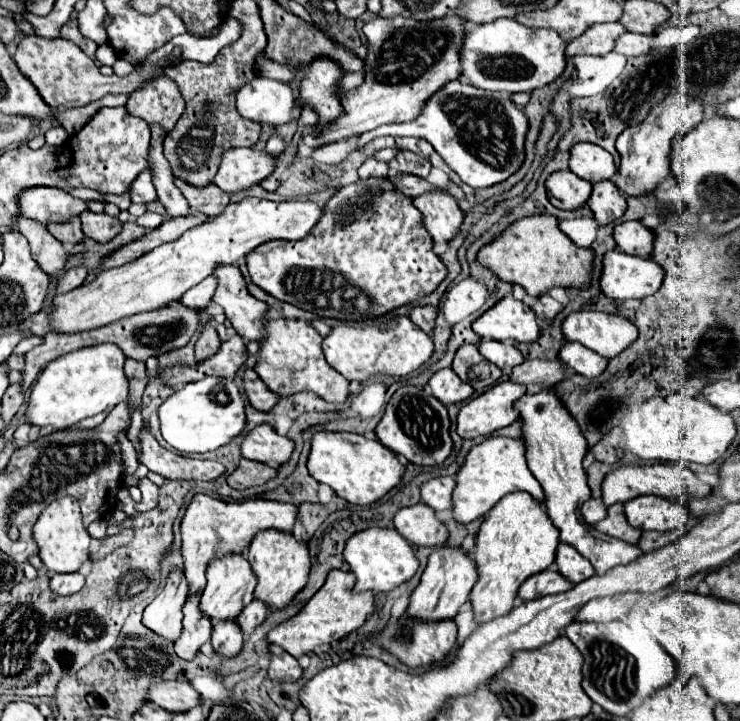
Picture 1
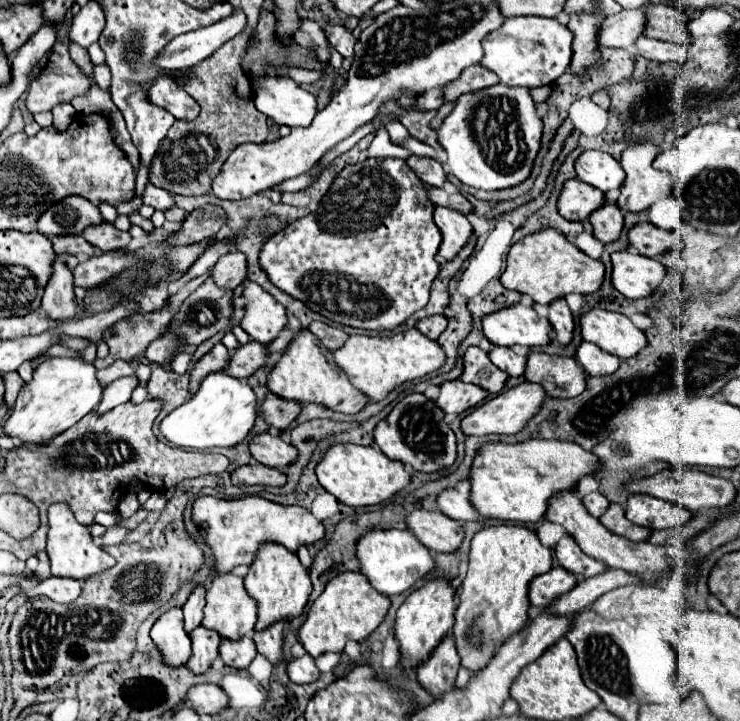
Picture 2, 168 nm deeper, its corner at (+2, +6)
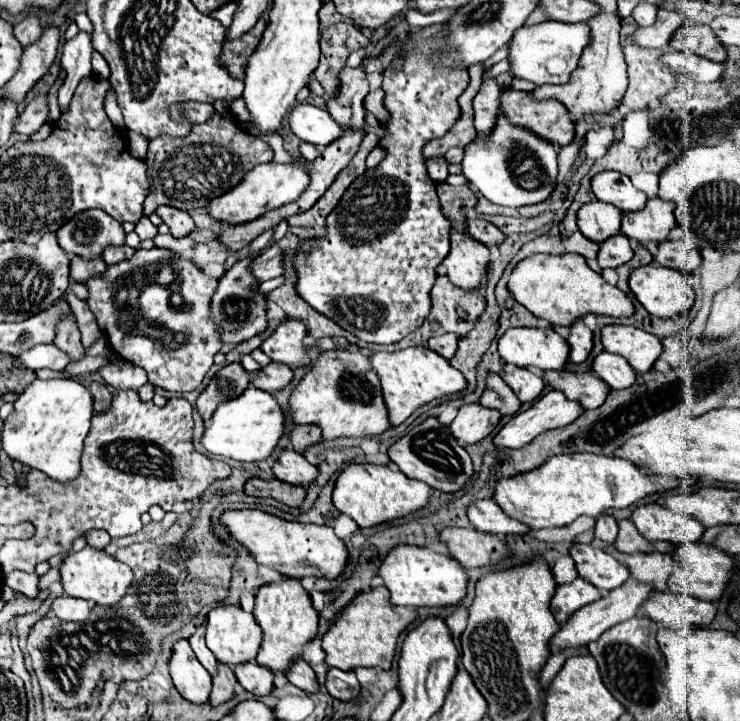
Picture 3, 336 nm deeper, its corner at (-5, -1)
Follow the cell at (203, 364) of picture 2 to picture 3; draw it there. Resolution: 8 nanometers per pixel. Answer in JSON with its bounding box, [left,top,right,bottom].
[196,363,250,421]

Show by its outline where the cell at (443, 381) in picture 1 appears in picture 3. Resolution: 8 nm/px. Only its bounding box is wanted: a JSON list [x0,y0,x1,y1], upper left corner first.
[450,405,502,445]

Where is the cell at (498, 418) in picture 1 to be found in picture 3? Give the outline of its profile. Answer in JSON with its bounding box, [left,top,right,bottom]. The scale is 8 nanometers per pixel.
[494,391,584,449]

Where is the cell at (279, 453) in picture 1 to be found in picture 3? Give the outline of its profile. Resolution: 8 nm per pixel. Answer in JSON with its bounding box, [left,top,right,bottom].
[274,449,318,487]

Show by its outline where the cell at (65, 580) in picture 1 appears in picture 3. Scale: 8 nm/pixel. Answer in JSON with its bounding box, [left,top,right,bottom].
[52,597,90,623]

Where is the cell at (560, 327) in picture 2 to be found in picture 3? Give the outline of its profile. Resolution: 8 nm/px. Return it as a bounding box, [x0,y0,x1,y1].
[568,321,592,365]

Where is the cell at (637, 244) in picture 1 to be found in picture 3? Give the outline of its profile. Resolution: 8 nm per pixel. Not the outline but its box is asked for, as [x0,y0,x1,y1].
[654,241,702,275]

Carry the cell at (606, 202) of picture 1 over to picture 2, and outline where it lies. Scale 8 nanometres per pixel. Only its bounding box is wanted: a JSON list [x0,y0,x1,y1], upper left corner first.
[589,200,623,242]

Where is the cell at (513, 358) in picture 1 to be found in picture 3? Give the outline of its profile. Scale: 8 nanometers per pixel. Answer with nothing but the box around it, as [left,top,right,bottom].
[502,369,544,403]

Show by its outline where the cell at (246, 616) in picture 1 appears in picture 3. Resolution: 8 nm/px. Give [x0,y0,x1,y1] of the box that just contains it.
[286,659,320,693]

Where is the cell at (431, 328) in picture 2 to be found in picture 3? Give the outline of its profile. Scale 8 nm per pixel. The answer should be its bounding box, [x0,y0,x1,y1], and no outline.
[428,335,458,359]

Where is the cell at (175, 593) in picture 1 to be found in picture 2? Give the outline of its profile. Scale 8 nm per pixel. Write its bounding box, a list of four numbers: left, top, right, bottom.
[151,606,189,666]

